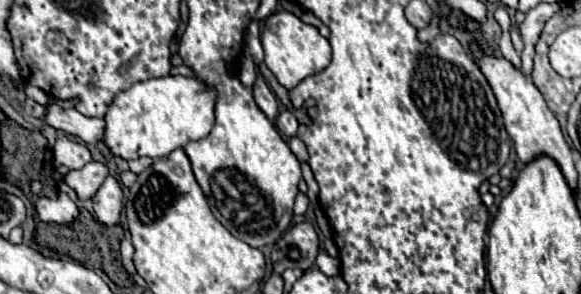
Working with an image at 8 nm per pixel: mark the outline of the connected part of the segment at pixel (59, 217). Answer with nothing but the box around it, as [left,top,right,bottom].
[35,193,79,225]

